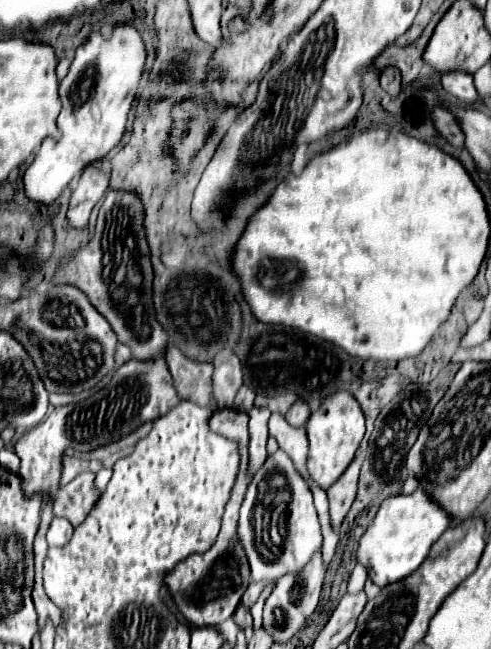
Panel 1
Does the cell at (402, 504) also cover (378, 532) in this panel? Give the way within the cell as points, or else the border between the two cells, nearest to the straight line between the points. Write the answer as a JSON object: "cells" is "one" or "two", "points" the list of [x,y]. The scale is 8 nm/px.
{"cells":"one","points":[[392,516]]}

